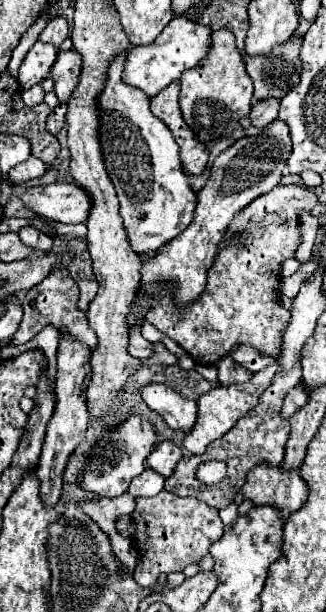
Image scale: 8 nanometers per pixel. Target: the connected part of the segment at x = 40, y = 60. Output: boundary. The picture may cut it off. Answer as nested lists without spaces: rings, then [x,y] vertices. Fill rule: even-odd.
[[[35,42],[33,48],[27,52],[21,68],[19,68],[19,84],[23,88],[31,88],[33,84],[41,82],[43,78],[49,76],[49,70],[55,62],[57,56],[57,48],[53,44],[45,44],[45,42]]]

